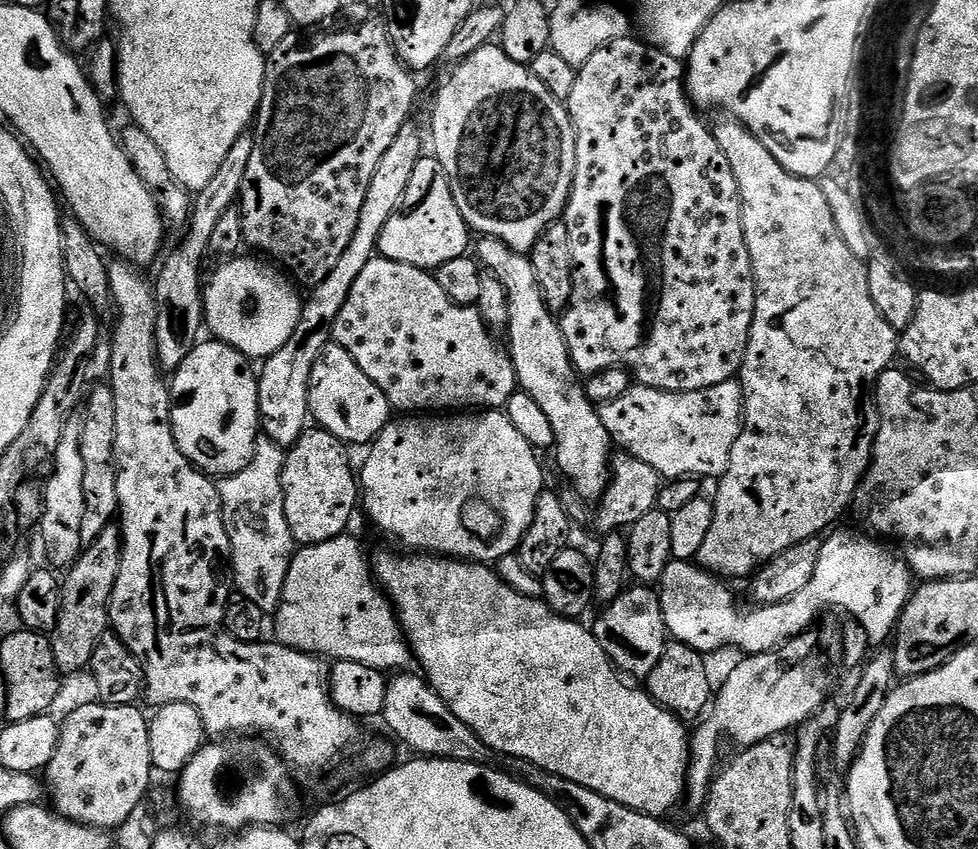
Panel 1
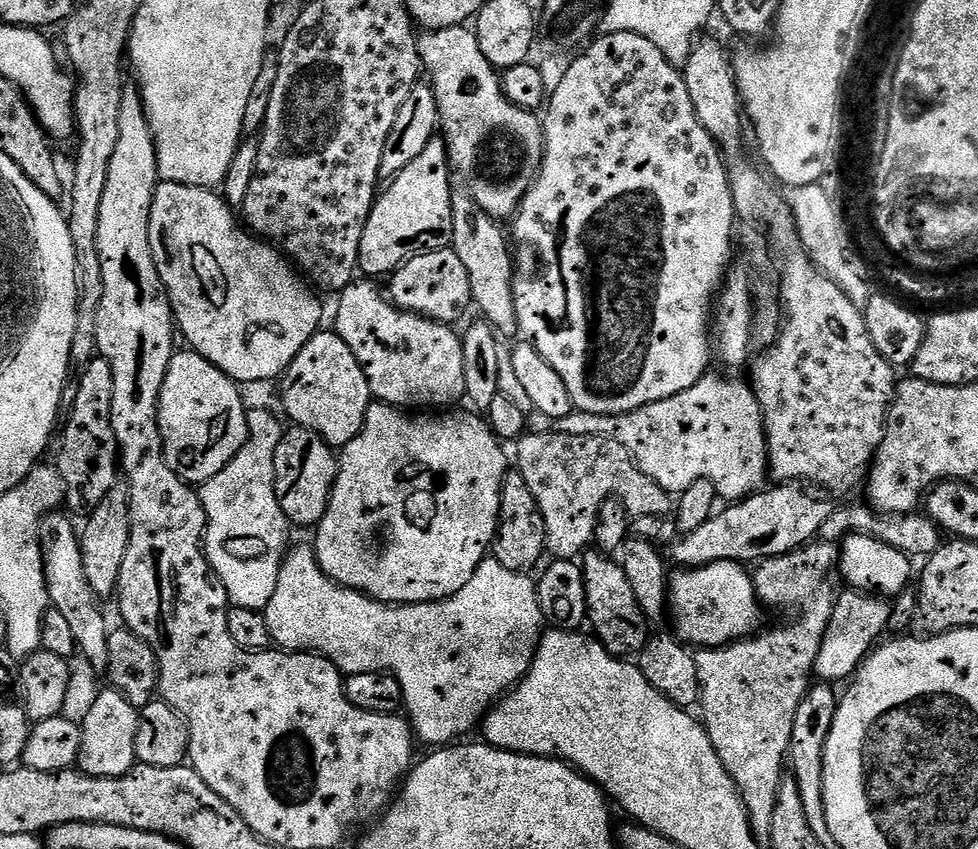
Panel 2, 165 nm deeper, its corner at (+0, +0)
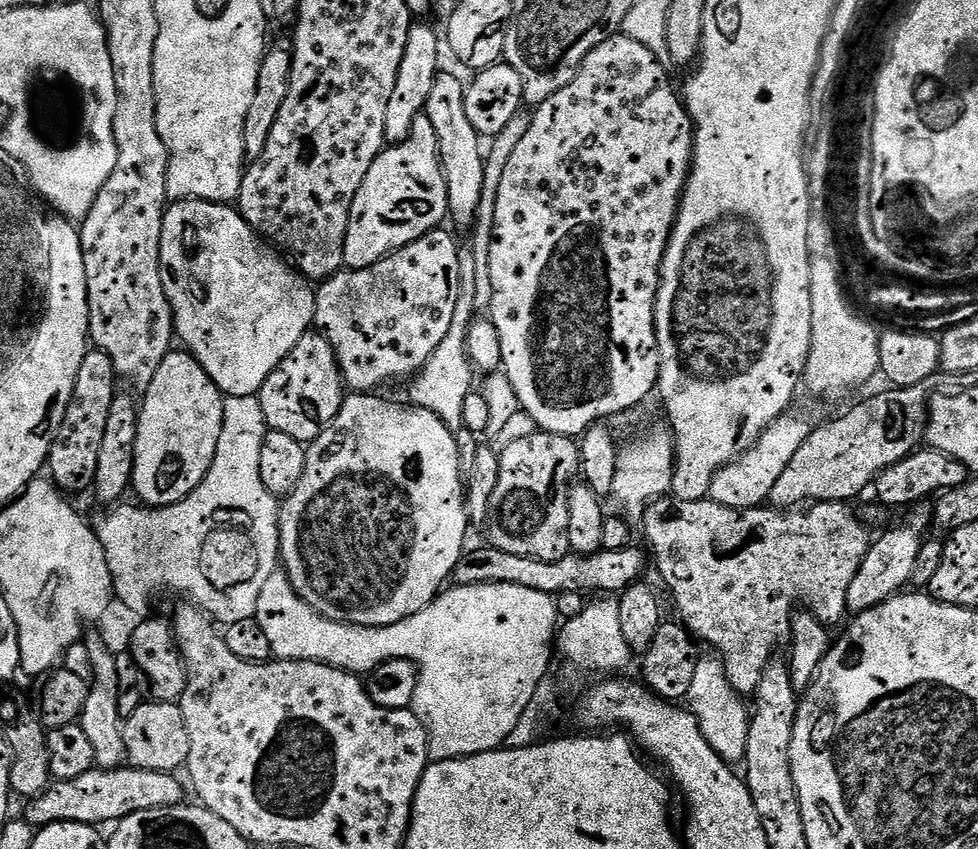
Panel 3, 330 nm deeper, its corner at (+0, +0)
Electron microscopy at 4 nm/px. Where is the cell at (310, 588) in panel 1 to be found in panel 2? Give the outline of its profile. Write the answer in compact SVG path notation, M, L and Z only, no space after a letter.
M300 544L295 548L296 545L285 555L284 565L280 567L280 573L278 574L278 582L274 586L274 598L270 598L270 602L262 609L266 622L270 626L273 645L293 652L310 652L327 656L340 669L341 673L348 676L366 674L367 672L391 672L398 678L398 682L404 691L404 708L410 717L411 727L414 729L415 735L419 739L421 736L426 743L436 744L432 746L448 746L464 738L459 738L459 736L466 735L475 724L477 727L488 715L493 705L507 696L530 670L532 660L536 657L536 650L540 646L542 625L545 623L543 614L540 612L537 581L535 579L531 580L533 578L531 575L511 572L506 570L506 566L499 564L495 558L486 558L480 563L478 570L470 578L470 582L466 582L466 586L462 586L462 590L458 590L444 600L433 600L430 604L384 604L380 600L372 600L363 592L355 592L352 588L343 588L341 584L334 583L321 570L320 564L316 561L315 547L308 545L307 548L306 545Z

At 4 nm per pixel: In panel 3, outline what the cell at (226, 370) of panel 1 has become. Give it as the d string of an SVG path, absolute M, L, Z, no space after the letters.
M169 351L158 366L158 374L143 389L139 405L131 491L136 492L135 499L141 505L151 509L168 508L199 486L210 470L210 462L214 462L218 434L222 434L224 393L191 352L176 351Z

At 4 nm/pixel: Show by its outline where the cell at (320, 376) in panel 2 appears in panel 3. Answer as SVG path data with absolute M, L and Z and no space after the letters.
M319 330L308 331L300 339L298 346L294 346L294 350L290 350L290 354L274 370L274 374L270 374L270 378L266 378L258 395L262 402L262 414L271 431L290 434L290 438L301 442L317 440L336 421L336 417L340 414L340 407L344 405L346 399L344 377L340 374L338 358L330 342Z

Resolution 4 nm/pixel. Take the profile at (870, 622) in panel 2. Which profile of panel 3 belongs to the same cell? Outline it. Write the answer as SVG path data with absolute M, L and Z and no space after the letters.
M921 502L907 513L908 521L884 532L871 541L866 558L862 558L862 566L858 566L858 574L854 574L854 582L850 582L848 595L849 613L859 614L886 602L891 596L899 596L912 584L914 566L918 562L918 554L926 539L928 524L933 523L934 508L931 503Z

